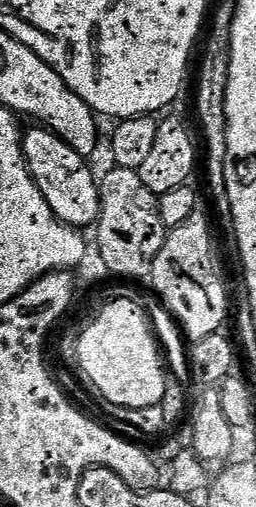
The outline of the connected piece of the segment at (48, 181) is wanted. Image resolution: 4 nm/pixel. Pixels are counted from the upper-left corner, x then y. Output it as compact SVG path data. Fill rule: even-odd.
M33 125L21 137L21 151L33 183L43 193L43 201L51 205L51 213L60 223L78 229L92 228L101 215L101 184L98 176L88 167L86 156L75 153L67 141L41 125Z

